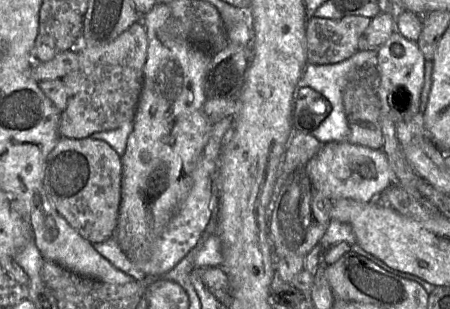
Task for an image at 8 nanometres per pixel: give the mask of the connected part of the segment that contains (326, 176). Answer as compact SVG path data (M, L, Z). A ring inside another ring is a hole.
M347 141L322 144L308 161L307 173L317 193L336 201L343 198L362 202L375 201L377 196L394 183L395 174L382 149L371 149Z

